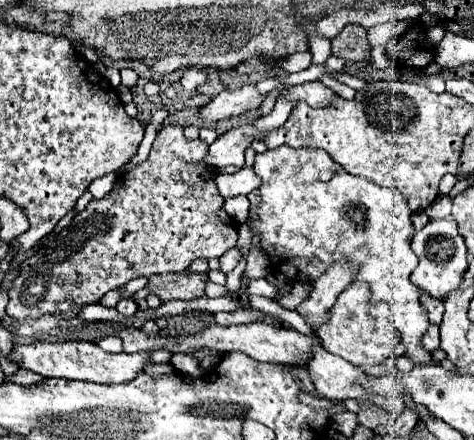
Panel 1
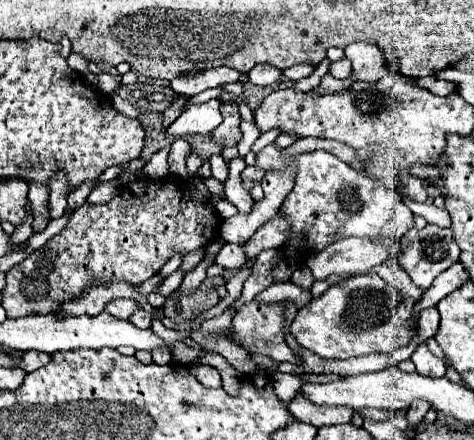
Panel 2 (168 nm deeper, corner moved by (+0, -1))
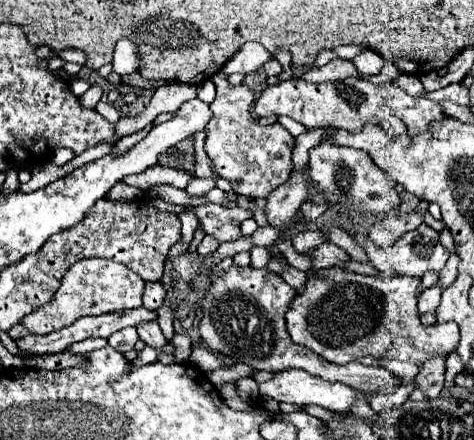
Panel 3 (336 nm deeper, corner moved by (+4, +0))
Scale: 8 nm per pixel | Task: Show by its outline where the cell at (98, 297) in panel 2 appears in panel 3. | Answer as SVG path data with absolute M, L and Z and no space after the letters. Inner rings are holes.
M88 257L80 259L72 265L72 271L66 271L60 289L54 293L54 297L38 307L36 311L28 313L20 323L36 335L46 335L52 331L58 331L66 325L72 325L80 317L88 315L104 315L104 313L116 313L122 309L134 309L142 305L142 293L144 293L144 281L122 263L100 259L100 257Z

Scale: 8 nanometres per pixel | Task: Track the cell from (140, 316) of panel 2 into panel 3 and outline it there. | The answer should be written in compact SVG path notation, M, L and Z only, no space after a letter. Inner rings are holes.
M140 323L138 325L138 335L140 339L148 345L148 347L154 347L154 349L162 349L168 341L164 339L158 323Z

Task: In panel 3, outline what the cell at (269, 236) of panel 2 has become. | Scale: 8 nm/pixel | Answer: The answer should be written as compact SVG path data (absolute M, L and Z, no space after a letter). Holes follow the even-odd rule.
M296 171L296 175L290 175L290 179L280 185L272 195L268 197L266 205L266 217L272 227L286 227L290 225L292 217L300 209L300 205L312 195L308 191L308 173Z

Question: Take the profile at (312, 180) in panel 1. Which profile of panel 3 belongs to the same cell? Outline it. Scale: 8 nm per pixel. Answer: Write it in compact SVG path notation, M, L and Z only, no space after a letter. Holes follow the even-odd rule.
M322 139L322 143L310 151L308 175L310 183L320 191L310 197L310 201L316 203L332 201L336 209L346 209L350 213L384 213L400 205L400 197L394 189L396 183L388 179L366 151L334 145L332 139Z

